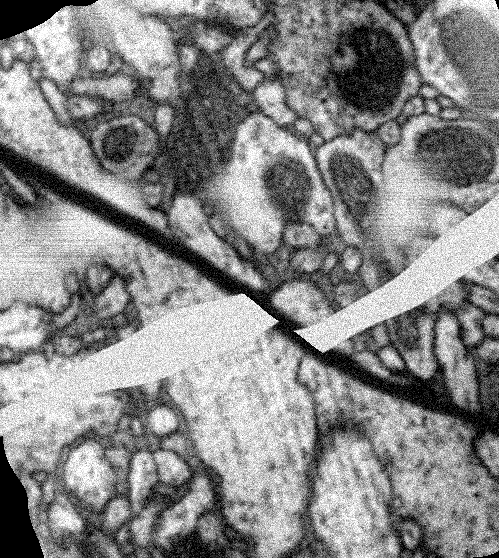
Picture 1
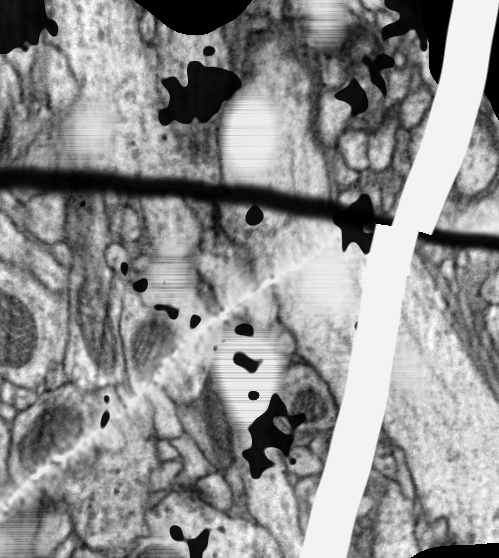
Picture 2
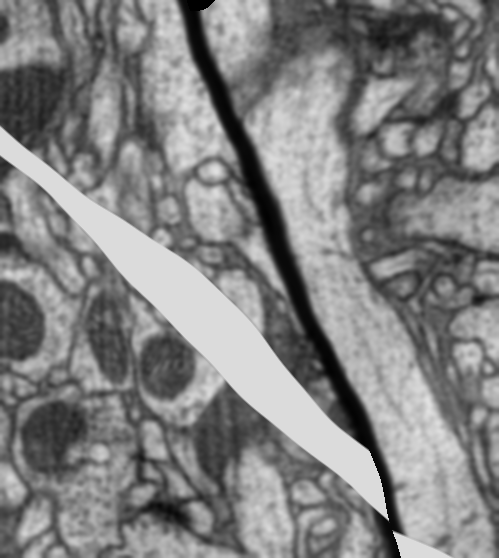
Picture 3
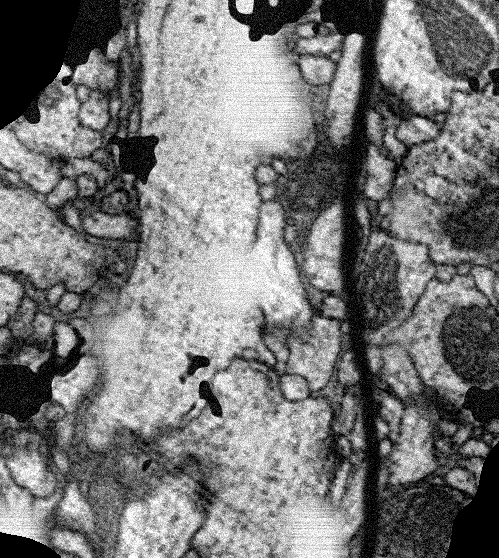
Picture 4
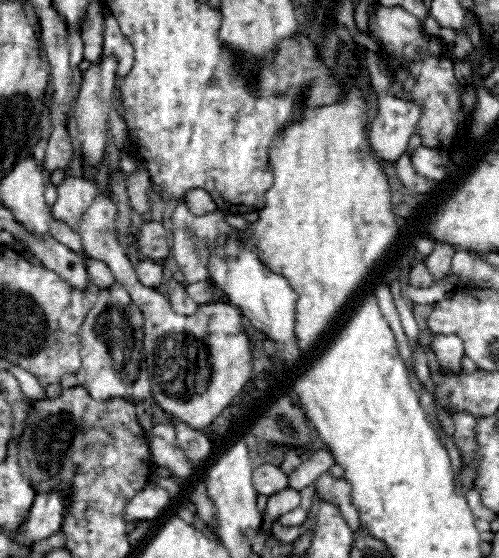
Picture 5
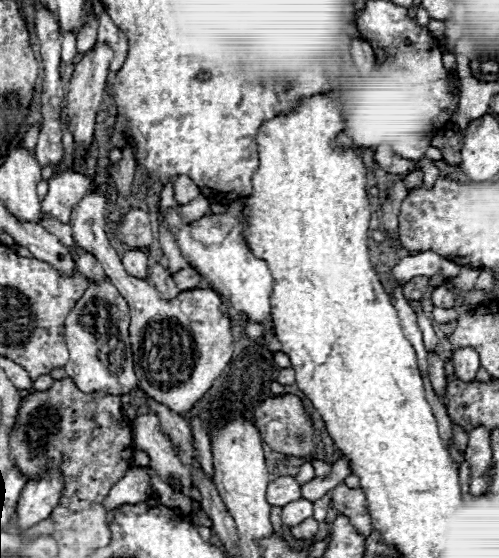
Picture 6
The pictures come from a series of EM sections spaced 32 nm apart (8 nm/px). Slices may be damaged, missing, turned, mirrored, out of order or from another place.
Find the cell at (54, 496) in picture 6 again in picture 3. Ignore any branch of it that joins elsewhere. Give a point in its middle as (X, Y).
(37, 519)

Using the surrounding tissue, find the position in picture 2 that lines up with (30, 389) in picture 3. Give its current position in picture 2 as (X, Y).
(28, 398)

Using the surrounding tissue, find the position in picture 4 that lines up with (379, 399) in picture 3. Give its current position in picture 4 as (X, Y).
(187, 106)

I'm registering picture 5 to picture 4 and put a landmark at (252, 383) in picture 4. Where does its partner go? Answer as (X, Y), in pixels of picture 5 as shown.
(237, 190)

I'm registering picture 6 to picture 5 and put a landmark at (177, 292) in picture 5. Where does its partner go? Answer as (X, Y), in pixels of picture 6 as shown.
(162, 280)

